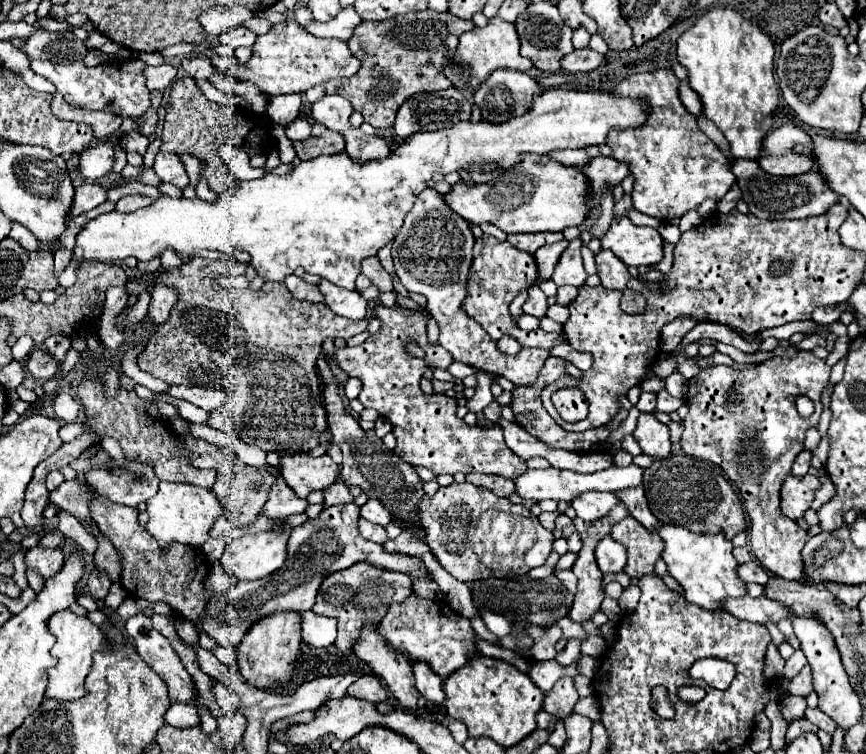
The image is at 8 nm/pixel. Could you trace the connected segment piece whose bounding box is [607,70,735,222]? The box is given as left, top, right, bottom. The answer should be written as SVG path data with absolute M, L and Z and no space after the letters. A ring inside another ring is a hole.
M655 70L655 72L645 72L645 74L633 74L621 82L617 82L611 90L613 96L623 96L623 98L635 98L635 100L645 100L649 110L647 110L647 122L643 126L631 128L631 130L611 130L607 136L607 146L611 148L615 160L625 162L629 166L629 172L635 180L633 184L633 206L641 214L653 216L661 222L681 218L685 212L695 210L703 200L713 198L721 200L729 188L735 184L735 176L729 170L729 160L727 156L717 148L717 144L705 136L691 112L683 106L679 98L679 78L675 76L673 70Z

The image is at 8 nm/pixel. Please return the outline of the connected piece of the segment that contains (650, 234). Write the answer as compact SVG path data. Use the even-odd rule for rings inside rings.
M629 218L613 220L601 238L601 248L611 250L627 266L657 264L663 260L663 238L655 228L635 226Z

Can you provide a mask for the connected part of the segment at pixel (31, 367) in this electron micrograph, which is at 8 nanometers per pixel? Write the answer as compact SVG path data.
M33 350L29 360L27 360L27 370L33 374L37 380L47 380L57 374L57 362L43 350Z

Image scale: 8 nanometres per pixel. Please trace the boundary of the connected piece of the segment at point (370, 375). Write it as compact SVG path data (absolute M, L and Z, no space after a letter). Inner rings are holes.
M377 306L375 316L381 320L381 330L369 336L361 346L337 348L335 360L349 374L363 382L359 400L363 406L375 408L393 426L397 438L395 454L411 464L429 468L433 474L497 474L503 478L515 478L527 472L525 460L507 448L503 432L499 426L483 430L479 426L469 426L457 418L457 399L441 394L425 394L419 388L419 380L425 372L425 364L431 368L447 368L453 362L452 356L442 346L431 346L425 334L425 316L401 306L385 308ZM405 340L415 340L419 348L425 350L425 358L411 356L403 344ZM437 426L455 426L457 430L437 430Z

